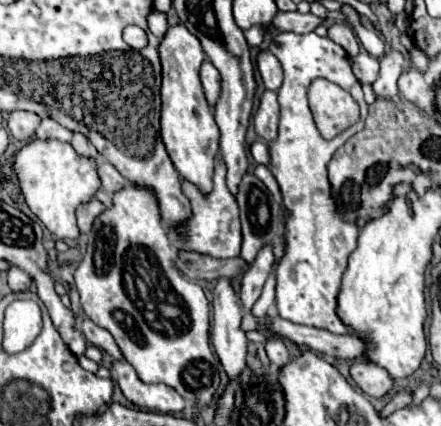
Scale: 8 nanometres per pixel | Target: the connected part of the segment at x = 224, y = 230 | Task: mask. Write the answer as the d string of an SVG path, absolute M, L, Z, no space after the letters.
M218 156L216 174L214 174L214 188L210 194L202 194L198 186L188 180L182 180L182 192L192 202L192 214L186 222L174 226L174 246L178 250L194 250L198 254L206 254L212 258L236 258L240 254L242 234L240 234L240 220L238 220L238 204L232 192L226 186L226 166Z

